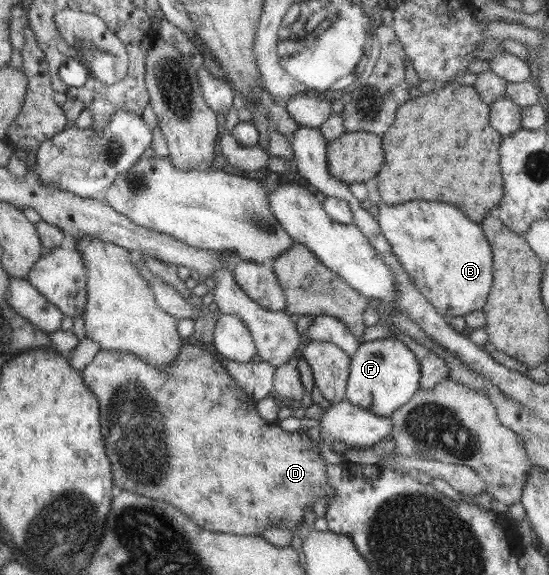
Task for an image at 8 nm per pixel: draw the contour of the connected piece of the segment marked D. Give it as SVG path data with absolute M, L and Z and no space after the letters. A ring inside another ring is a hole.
M195 342L193 345L182 345L177 352L177 356L165 366L165 368L155 368L141 361L137 356L119 351L107 351L100 349L95 353L90 363L85 365L82 380L95 394L99 406L99 424L101 424L102 441L104 444L105 454L109 458L111 465L111 478L115 486L119 486L121 490L129 490L147 498L161 498L165 502L169 502L171 506L179 508L183 514L187 514L187 518L191 518L197 526L201 526L203 530L211 530L211 532L227 532L227 534L239 534L239 536L262 536L262 531L268 527L287 528L292 535L296 535L296 524L303 523L303 514L308 506L315 503L315 499L319 497L331 500L335 495L327 474L325 474L325 464L323 457L320 455L320 448L317 442L310 440L309 437L301 431L283 431L277 424L269 423L257 415L254 401L246 392L229 376L227 370L219 360L215 359L207 348ZM129 468L151 468L155 472L151 474L143 474L143 472L129 472Z

